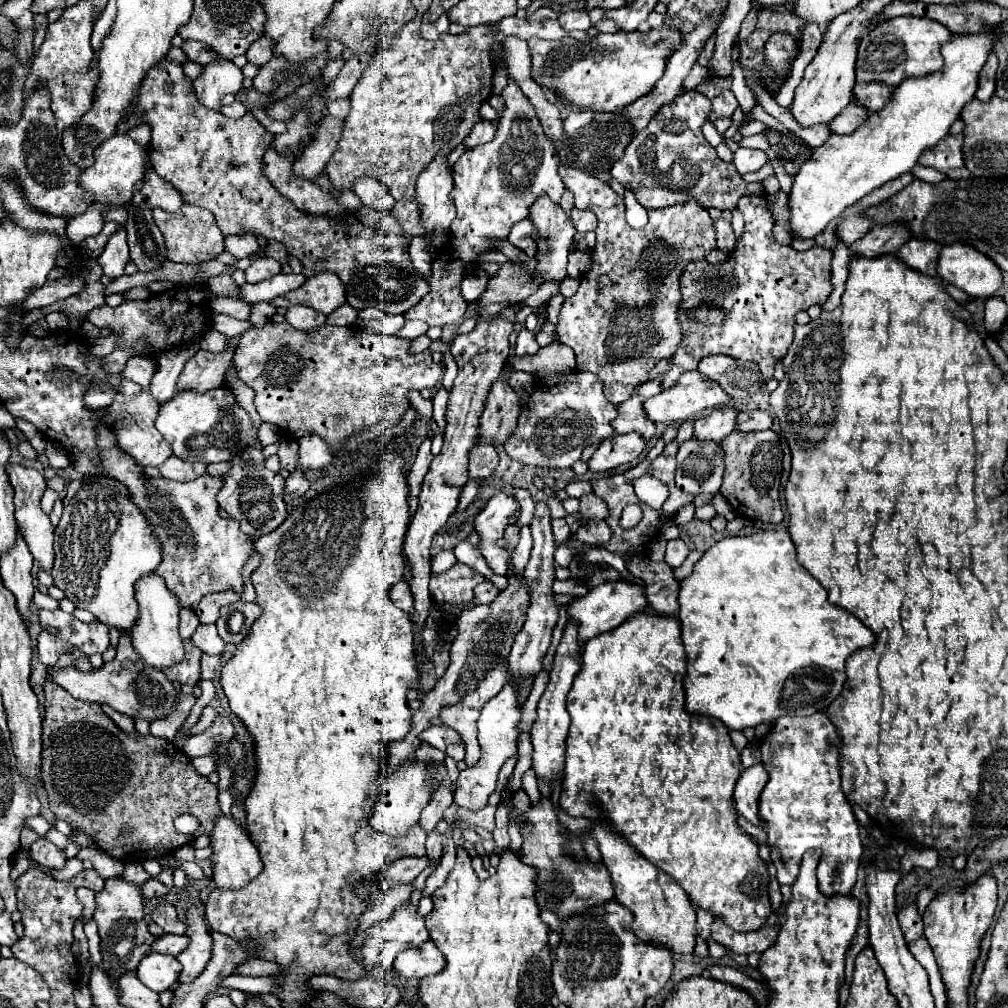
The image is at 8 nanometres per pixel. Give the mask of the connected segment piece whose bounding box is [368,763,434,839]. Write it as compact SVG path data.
M402 763L402 767L388 779L386 793L378 801L376 813L372 815L368 825L374 831L384 833L384 835L394 837L394 839L406 837L410 833L410 829L414 825L418 825L420 813L428 805L432 791L434 791L434 787L424 787L424 779L426 779L426 763Z

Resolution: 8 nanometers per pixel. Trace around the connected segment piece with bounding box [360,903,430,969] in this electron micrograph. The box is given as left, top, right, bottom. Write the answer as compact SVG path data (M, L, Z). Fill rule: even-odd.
M402 905L396 909L392 919L370 927L368 939L362 947L360 963L364 969L392 969L392 963L400 951L418 947L428 939L430 937L424 925L424 917L416 915L414 905Z

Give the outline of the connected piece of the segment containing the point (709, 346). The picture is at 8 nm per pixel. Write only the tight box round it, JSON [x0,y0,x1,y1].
[674,195,832,379]

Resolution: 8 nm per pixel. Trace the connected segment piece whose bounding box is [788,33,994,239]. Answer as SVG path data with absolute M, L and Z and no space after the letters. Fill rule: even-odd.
M980 33L980 35L954 35L952 41L948 41L942 47L942 57L944 57L944 67L936 75L928 77L916 77L916 79L904 79L894 91L892 101L882 109L870 115L870 119L858 127L850 135L832 135L822 147L814 149L814 155L806 159L800 165L800 171L794 177L792 189L788 193L788 209L790 209L790 219L788 225L792 229L792 239L802 237L802 239L814 239L820 235L826 225L836 219L846 207L854 205L860 201L864 195L870 191L882 187L884 183L908 173L916 163L918 157L928 149L938 145L944 137L948 137L952 123L960 117L962 109L966 103L976 93L978 87L978 73L992 51L994 35L992 33Z

